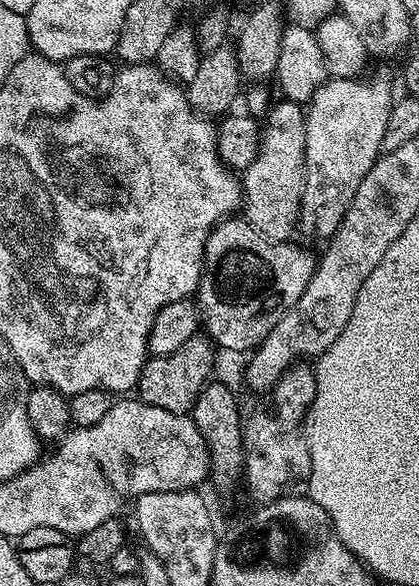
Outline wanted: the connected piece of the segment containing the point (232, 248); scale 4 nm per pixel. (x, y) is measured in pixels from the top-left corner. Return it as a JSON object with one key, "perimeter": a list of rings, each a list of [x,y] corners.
{"perimeter":[[[236,215],[220,221],[212,228],[204,244],[198,308],[203,332],[221,350],[229,349],[232,353],[244,354],[255,350],[266,339],[266,335],[270,335],[278,319],[282,319],[282,315],[286,315],[286,311],[290,311],[290,307],[302,299],[302,291],[306,291],[306,283],[310,283],[314,275],[318,257],[315,252],[312,254],[310,250],[292,244],[269,241],[249,221]]]}

